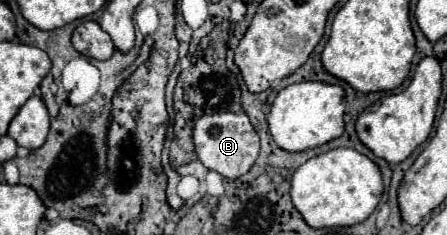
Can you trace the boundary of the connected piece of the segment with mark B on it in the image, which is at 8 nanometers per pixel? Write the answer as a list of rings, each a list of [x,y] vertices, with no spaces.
[[[217,112],[201,116],[193,128],[193,142],[199,160],[209,170],[223,174],[229,180],[237,180],[239,176],[247,174],[259,156],[259,136],[245,114]]]

